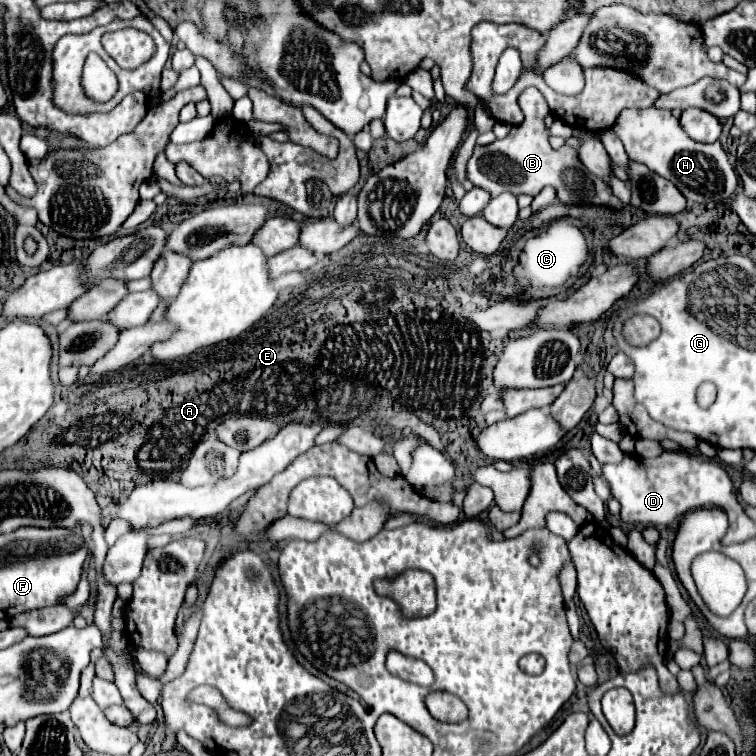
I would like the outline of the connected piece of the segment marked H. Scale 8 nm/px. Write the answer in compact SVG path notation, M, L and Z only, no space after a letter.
M654 106L644 110L628 108L620 112L612 130L622 140L632 162L640 162L648 166L648 170L670 180L684 194L686 200L708 204L726 202L734 196L738 188L738 176L728 162L722 144L718 140L712 144L702 144L688 138L686 132L680 128L678 118L670 110L660 110Z

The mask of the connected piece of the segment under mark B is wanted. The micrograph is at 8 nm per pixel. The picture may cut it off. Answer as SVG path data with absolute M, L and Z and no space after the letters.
M526 88L520 96L520 108L524 112L524 122L512 126L510 134L502 140L494 140L488 146L476 146L472 158L468 160L468 180L474 186L488 190L492 196L502 192L512 192L516 196L530 194L536 196L544 186L552 186L562 204L570 206L606 206L614 212L622 210L622 202L612 194L608 182L594 176L584 168L578 152L570 146L554 150L548 142L548 128L544 118L550 108L544 96L536 88Z

